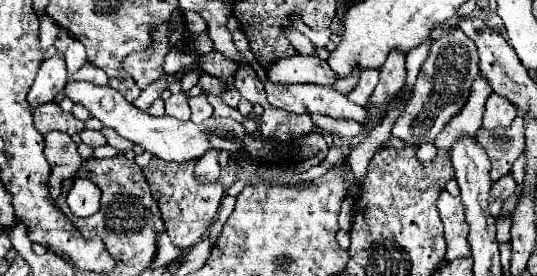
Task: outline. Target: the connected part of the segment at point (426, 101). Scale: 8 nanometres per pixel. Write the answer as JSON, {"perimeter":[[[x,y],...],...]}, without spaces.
{"perimeter":[[[453,29],[447,35],[435,39],[431,43],[431,53],[423,63],[417,83],[411,91],[411,99],[407,101],[405,111],[393,125],[391,133],[395,137],[401,137],[411,147],[433,141],[443,131],[445,123],[459,113],[463,101],[467,101],[467,93],[477,75],[479,75],[479,55],[475,43],[461,29]]]}

